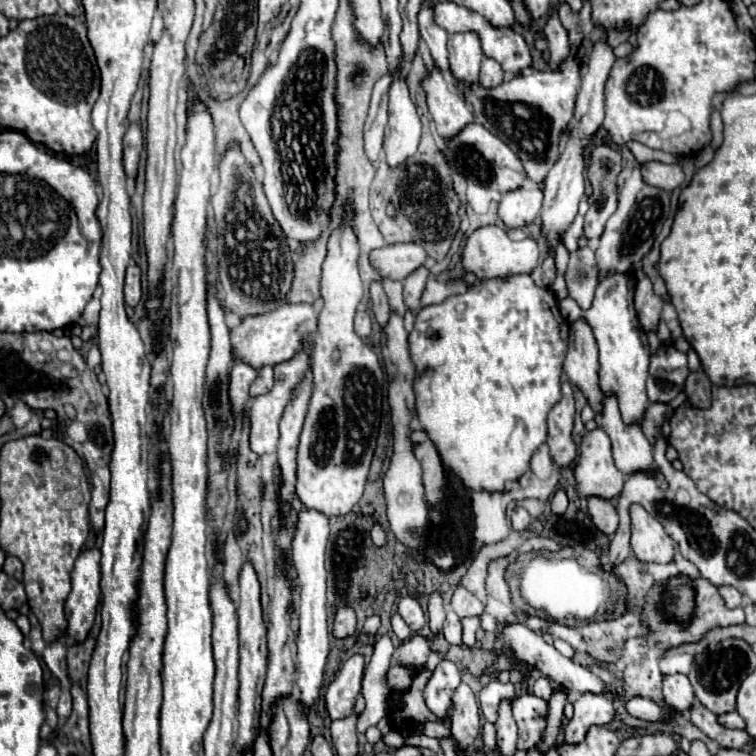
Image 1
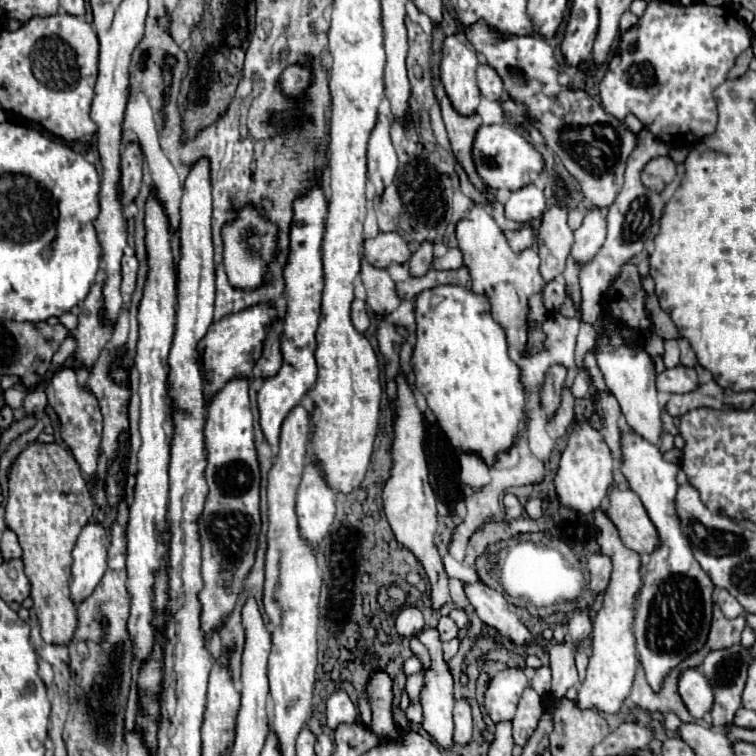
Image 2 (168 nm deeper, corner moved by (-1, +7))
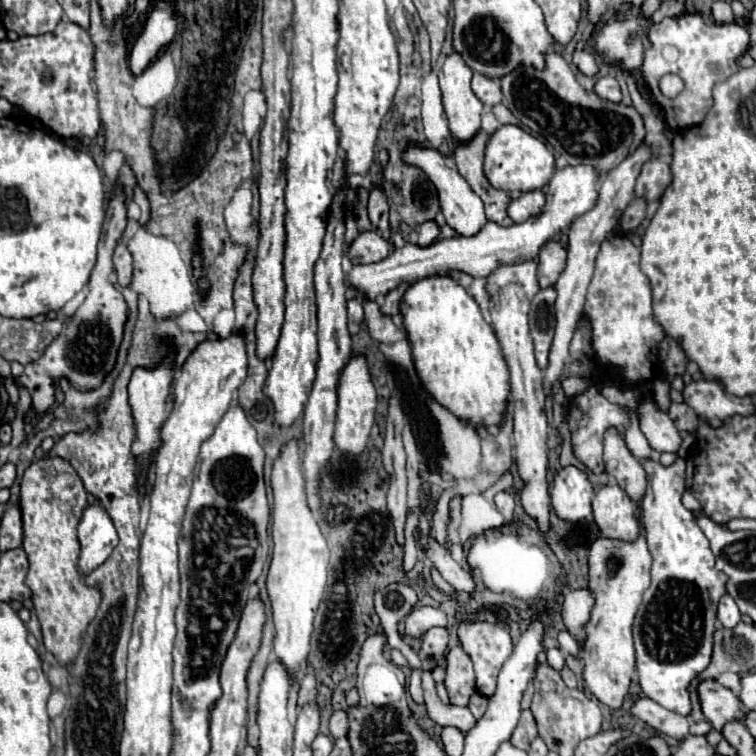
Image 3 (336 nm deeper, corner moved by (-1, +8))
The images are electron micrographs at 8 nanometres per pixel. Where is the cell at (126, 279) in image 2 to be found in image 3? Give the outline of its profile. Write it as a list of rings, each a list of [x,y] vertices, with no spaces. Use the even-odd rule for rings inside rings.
[[[120,242],[114,250],[114,268],[118,274],[118,284],[130,286],[130,282],[134,278],[134,264],[132,264],[132,254],[128,252],[124,242]]]

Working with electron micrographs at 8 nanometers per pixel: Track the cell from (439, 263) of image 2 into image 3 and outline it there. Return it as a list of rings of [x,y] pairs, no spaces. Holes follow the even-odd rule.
[[[568,166],[562,172],[556,172],[544,190],[546,194],[546,206],[540,214],[528,218],[522,224],[514,226],[500,226],[496,222],[486,222],[482,232],[466,238],[466,236],[454,236],[448,240],[436,240],[434,244],[426,248],[418,248],[416,244],[406,244],[404,248],[392,250],[392,254],[386,260],[380,260],[378,264],[366,264],[366,266],[354,266],[350,272],[350,284],[364,292],[366,298],[374,300],[378,294],[386,294],[388,290],[396,288],[402,282],[416,282],[428,276],[448,274],[452,270],[460,270],[470,274],[472,278],[486,278],[494,268],[500,264],[516,264],[522,260],[530,260],[538,256],[538,248],[554,238],[554,234],[560,234],[566,226],[572,224],[572,220],[584,212],[588,212],[596,198],[598,198],[598,186],[600,180],[590,166]]]

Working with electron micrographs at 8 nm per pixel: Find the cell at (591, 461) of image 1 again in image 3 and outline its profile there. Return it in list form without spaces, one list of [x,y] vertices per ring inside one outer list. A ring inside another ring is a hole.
[[[570,464],[554,476],[550,498],[554,512],[562,520],[578,522],[592,518],[592,496],[594,486],[584,470]]]

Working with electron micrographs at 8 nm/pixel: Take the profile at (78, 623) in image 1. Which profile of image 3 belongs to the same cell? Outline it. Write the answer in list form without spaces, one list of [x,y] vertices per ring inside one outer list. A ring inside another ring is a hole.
[[[92,504],[86,508],[78,524],[78,540],[82,544],[78,570],[86,576],[104,564],[118,544],[116,528],[102,506]]]

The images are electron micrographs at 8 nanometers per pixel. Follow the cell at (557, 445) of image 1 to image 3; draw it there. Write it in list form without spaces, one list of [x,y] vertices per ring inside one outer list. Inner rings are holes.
[[[554,286],[542,288],[532,298],[532,308],[530,308],[530,330],[534,338],[536,362],[542,372],[548,368],[548,354],[554,338],[554,326],[556,326],[554,300],[556,300],[556,288]]]

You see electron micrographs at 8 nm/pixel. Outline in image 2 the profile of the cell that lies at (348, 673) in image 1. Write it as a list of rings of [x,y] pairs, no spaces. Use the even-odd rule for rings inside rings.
[[[338,691],[328,699],[326,719],[328,719],[328,727],[334,731],[342,723],[356,723],[360,715],[356,705],[350,701],[350,697],[344,691]]]

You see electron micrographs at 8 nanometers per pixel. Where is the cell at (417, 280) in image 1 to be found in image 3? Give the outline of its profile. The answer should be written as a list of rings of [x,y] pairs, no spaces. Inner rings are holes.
[[[426,222],[422,224],[422,228],[418,228],[418,246],[430,246],[438,240],[440,228],[436,226],[436,222]]]

